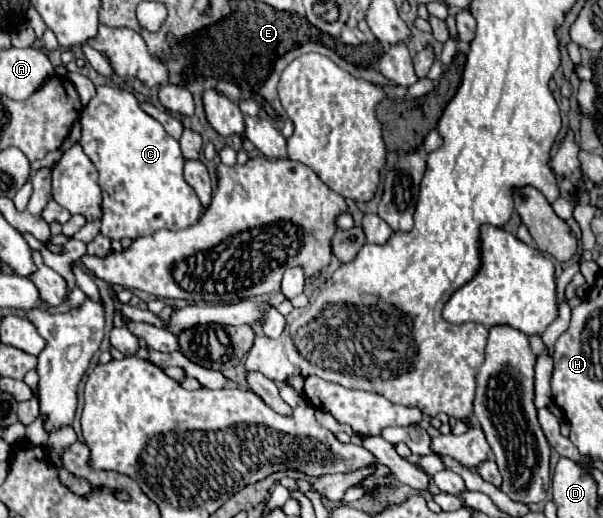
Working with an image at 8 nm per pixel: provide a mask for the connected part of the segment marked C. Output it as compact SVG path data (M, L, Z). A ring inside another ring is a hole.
M98 86L96 96L82 110L80 122L82 122L80 144L100 174L100 188L104 198L102 202L104 216L100 226L102 236L110 240L122 240L122 238L136 240L146 234L154 234L156 230L162 228L178 230L198 222L202 214L202 204L194 188L184 180L184 172L182 172L184 156L178 140L174 140L158 120L142 112L132 92L114 86Z

